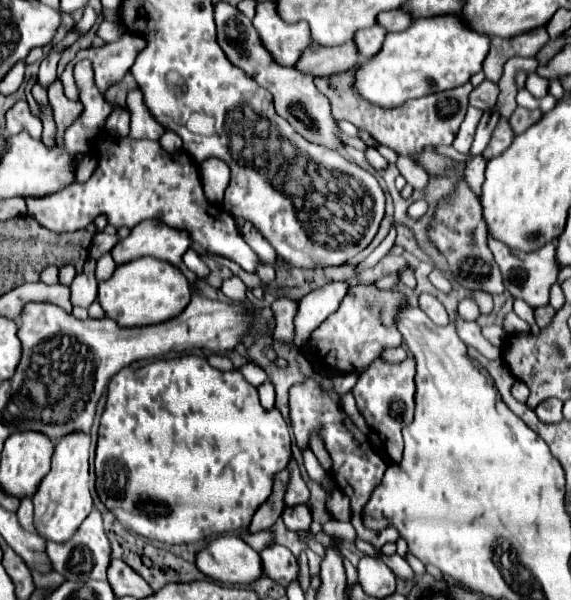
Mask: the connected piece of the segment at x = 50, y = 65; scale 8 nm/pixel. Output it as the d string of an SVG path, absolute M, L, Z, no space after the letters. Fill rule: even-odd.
M52 48L52 50L48 52L48 56L42 60L42 64L40 64L40 76L38 76L38 82L40 82L40 84L48 86L50 82L54 82L54 78L56 78L56 66L58 66L60 56L62 56L62 52Z

